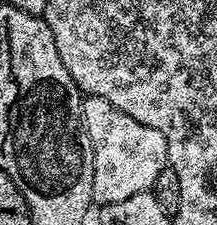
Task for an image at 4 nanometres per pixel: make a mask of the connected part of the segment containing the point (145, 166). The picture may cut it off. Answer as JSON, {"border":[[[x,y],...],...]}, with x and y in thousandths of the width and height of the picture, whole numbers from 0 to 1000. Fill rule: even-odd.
{"border":[[[452,427],[382,444],[378,507],[387,582],[415,609],[433,680],[429,907],[581,893],[581,876],[618,876],[618,858],[696,849],[728,769],[774,738],[774,631],[756,596],[553,498],[525,462]]]}

